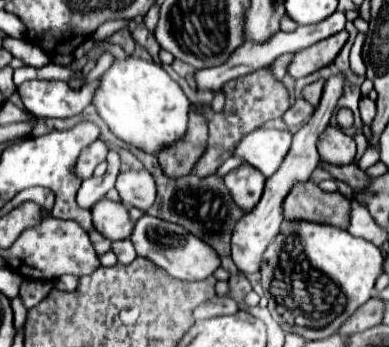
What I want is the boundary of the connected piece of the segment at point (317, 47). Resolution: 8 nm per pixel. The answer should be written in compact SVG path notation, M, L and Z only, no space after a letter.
M342 30L326 40L320 40L318 44L312 44L304 50L298 50L288 66L288 74L292 78L302 78L302 76L308 76L314 70L330 64L336 58L336 54L342 50L346 40L348 40L348 32Z

